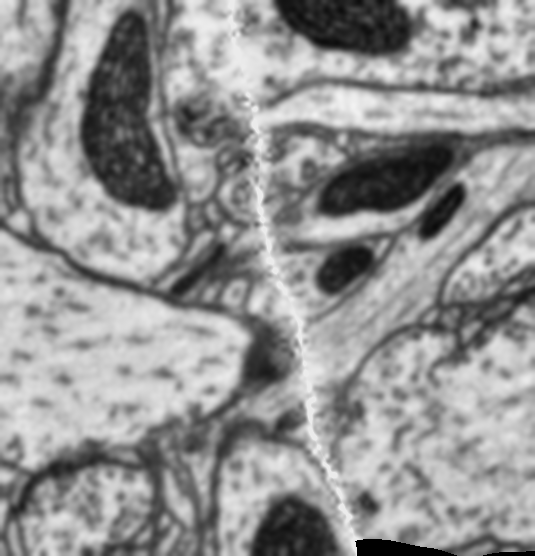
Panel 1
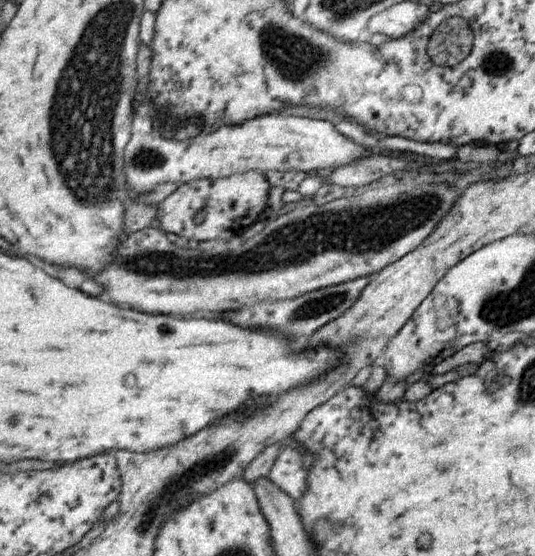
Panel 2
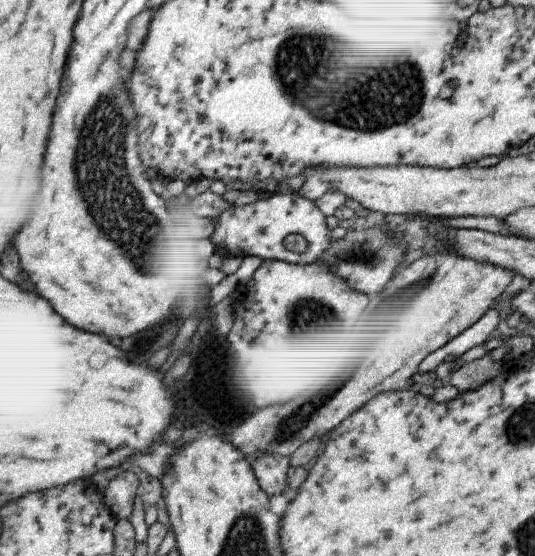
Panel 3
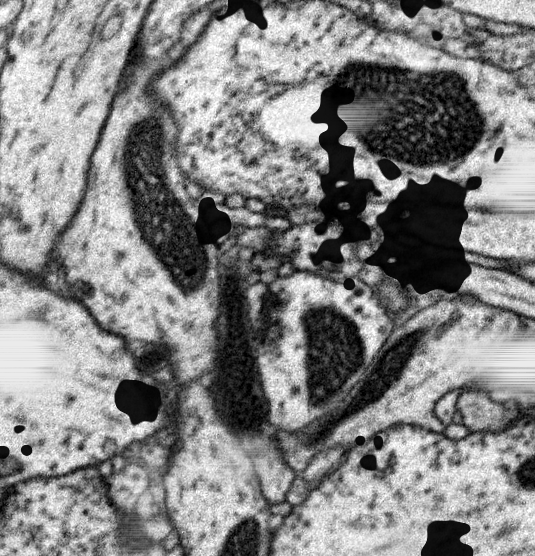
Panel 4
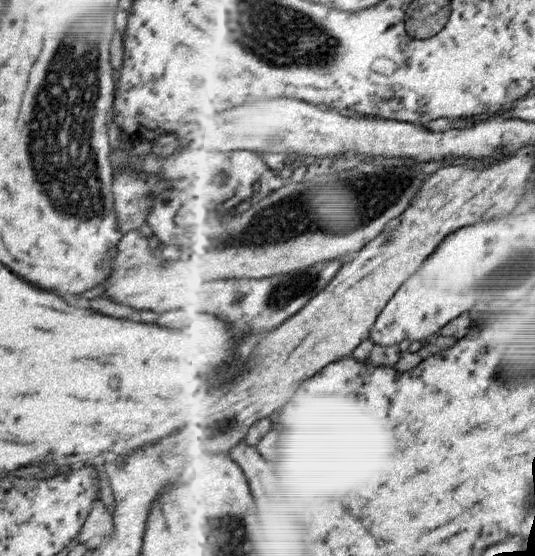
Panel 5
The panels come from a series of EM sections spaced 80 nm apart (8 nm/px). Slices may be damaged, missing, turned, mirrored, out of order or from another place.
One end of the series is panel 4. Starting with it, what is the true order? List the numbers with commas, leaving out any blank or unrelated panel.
4, 3, 1, 5, 2

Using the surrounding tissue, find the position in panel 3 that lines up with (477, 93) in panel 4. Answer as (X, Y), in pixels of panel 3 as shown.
(421, 54)

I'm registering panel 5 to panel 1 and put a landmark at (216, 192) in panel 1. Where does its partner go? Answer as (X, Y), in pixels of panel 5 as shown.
(157, 215)

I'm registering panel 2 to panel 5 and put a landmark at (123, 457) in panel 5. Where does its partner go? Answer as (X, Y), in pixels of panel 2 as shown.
(134, 452)

